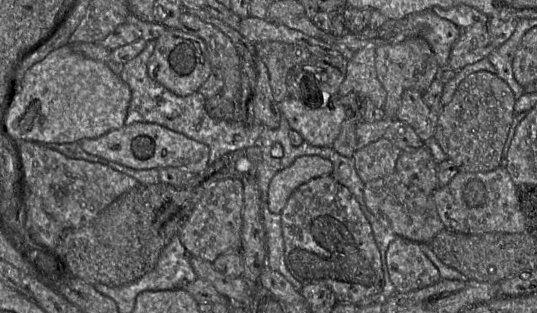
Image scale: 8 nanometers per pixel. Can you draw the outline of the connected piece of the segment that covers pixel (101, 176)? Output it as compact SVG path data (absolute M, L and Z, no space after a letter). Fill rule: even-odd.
M21 141L20 150L28 188L41 199L46 213L64 229L80 228L89 224L119 196L139 185L135 178L107 165L72 159L37 142Z

